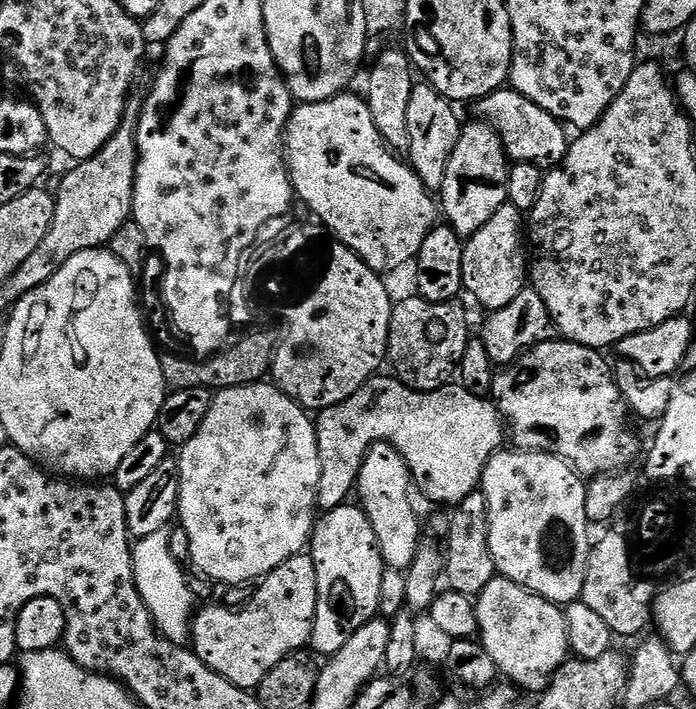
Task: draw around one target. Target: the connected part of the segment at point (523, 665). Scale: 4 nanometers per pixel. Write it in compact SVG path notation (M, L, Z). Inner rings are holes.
M499 574L475 597L474 603L479 624L478 640L486 654L494 658L497 673L503 679L505 676L513 680L508 682L517 689L543 693L557 670L570 659L564 608Z

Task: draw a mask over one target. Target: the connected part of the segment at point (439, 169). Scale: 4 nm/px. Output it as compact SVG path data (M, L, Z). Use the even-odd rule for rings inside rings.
M420 82L410 94L410 106L406 113L406 127L410 130L410 146L406 149L407 163L412 165L418 178L428 187L428 191L439 193L446 179L446 166L458 146L462 120L456 117L453 101L448 100L427 82Z

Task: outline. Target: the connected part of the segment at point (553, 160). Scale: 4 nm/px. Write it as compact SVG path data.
M511 86L499 88L497 92L475 101L474 108L480 115L477 117L490 125L502 138L509 161L518 164L530 162L545 170L564 163L570 143L569 129L550 114L546 114L542 106L534 106L530 98L515 92Z

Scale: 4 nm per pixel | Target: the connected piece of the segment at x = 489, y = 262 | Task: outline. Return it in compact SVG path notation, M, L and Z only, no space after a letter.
M506 203L494 218L490 218L488 225L478 230L478 234L470 237L464 245L464 292L472 295L487 310L510 306L510 302L526 290L526 244L522 239L525 232L525 217L513 204Z

